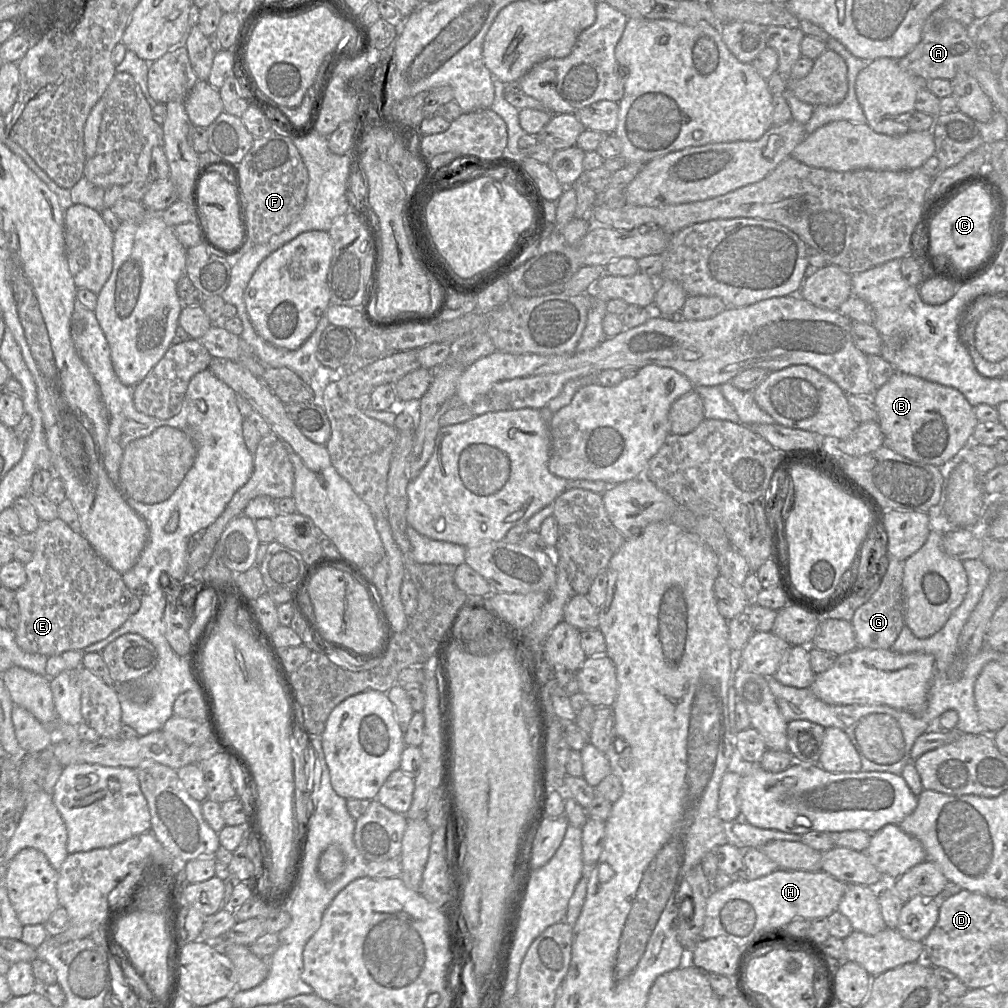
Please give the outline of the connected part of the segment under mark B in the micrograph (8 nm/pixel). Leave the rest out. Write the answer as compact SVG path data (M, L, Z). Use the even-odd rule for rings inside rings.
M895 372L871 396L878 411L884 445L916 462L948 468L972 442L978 419L974 407L955 388Z

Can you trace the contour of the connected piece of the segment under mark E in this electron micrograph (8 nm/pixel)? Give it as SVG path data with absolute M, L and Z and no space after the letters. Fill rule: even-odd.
M60 518L41 522L34 532L36 547L32 559L24 564L26 582L15 591L20 609L20 621L14 632L18 646L30 654L47 657L70 650L83 650L107 638L118 629L141 605L122 579L122 574L112 568L90 545L82 533L74 532Z

